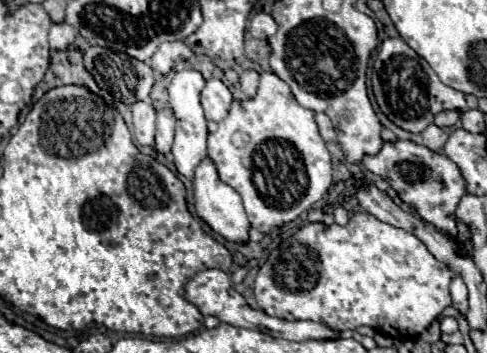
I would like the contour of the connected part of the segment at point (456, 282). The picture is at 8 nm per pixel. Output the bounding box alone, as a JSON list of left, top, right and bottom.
[451,274,467,316]

